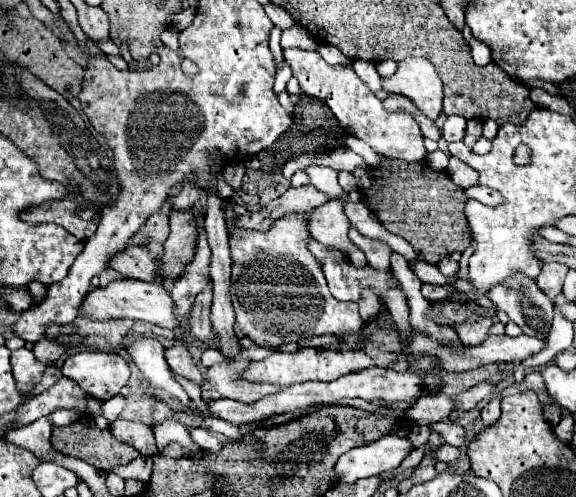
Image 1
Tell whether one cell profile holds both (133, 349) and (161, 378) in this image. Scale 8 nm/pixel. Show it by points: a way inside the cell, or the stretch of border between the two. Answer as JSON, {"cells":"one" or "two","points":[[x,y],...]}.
{"cells":"one","points":[[150,361]]}

